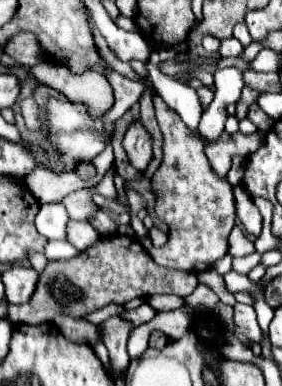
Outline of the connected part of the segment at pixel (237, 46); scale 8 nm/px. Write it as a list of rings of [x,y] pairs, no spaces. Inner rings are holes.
[[[235,37],[221,41],[221,49],[219,49],[221,57],[239,57],[241,53],[243,53],[243,45]]]

